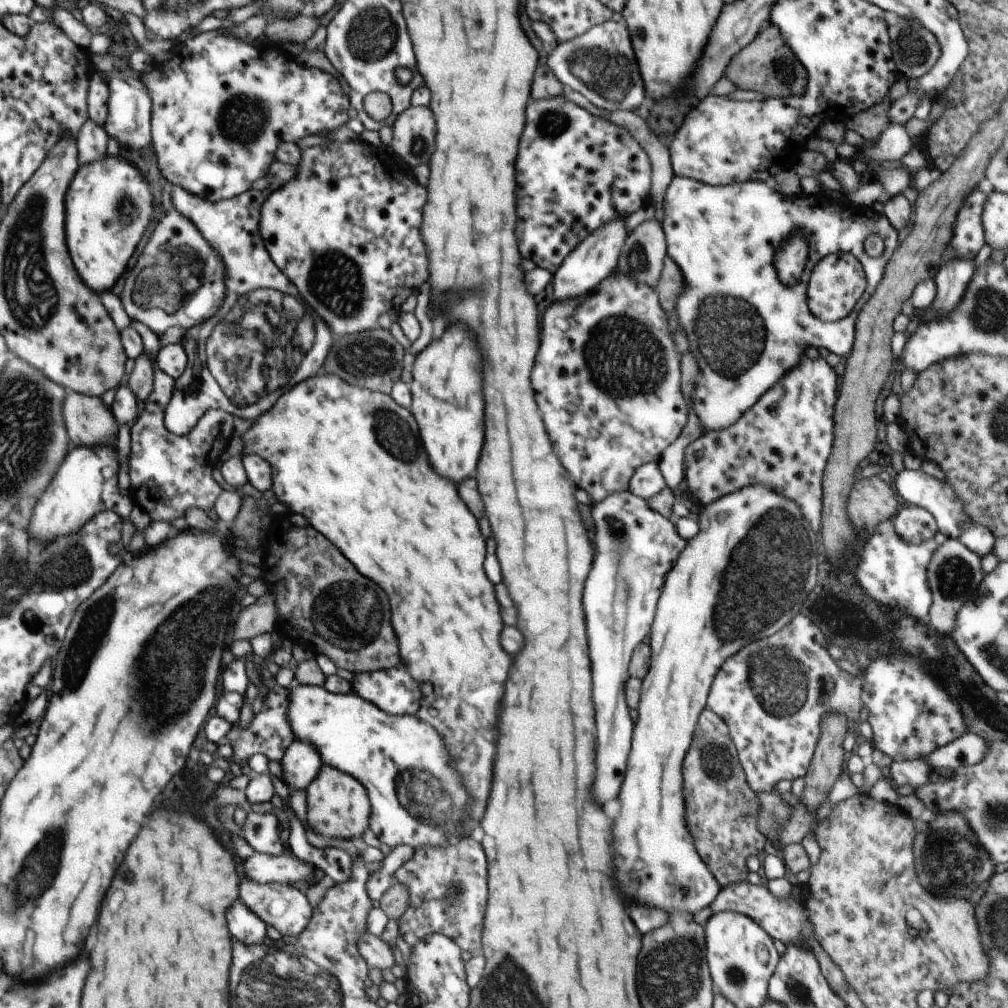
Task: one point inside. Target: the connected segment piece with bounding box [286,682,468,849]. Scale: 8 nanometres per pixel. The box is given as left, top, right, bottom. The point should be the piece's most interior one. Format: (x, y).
(354, 736)

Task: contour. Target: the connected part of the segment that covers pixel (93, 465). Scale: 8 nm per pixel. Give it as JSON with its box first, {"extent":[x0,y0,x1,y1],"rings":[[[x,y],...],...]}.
{"extent":[27,446,133,543],"rings":[[[72,446],[65,461],[62,462],[61,468],[58,469],[53,481],[49,484],[49,488],[36,500],[32,518],[27,526],[28,534],[41,543],[51,543],[57,541],[57,538],[84,529],[87,522],[93,521],[98,513],[104,511],[114,511],[116,514],[122,515],[122,518],[129,520],[133,506],[132,498],[124,495],[121,488],[118,488],[120,478],[116,478],[116,474],[118,474],[118,460],[116,458],[118,458],[117,450],[113,447]]]}

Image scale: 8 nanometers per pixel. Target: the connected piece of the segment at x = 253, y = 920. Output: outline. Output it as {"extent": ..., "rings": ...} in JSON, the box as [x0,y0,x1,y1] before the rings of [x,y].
{"extent":[230,902,269,945],"rings":[[[234,902],[234,906],[230,908],[230,934],[234,934],[236,940],[250,942],[252,945],[269,942],[266,926],[267,924],[242,902]]]}

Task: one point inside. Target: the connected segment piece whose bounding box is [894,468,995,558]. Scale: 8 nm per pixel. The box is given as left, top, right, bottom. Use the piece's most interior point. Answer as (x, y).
(917, 488)

